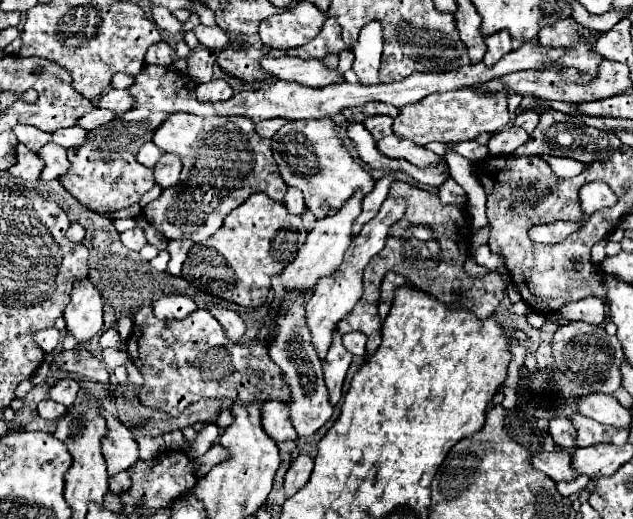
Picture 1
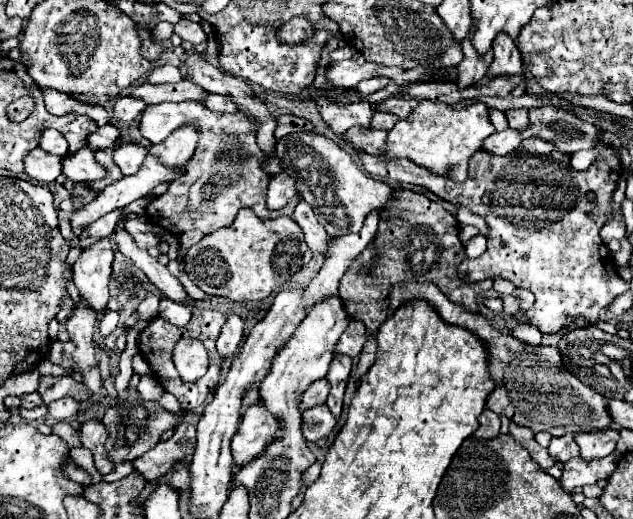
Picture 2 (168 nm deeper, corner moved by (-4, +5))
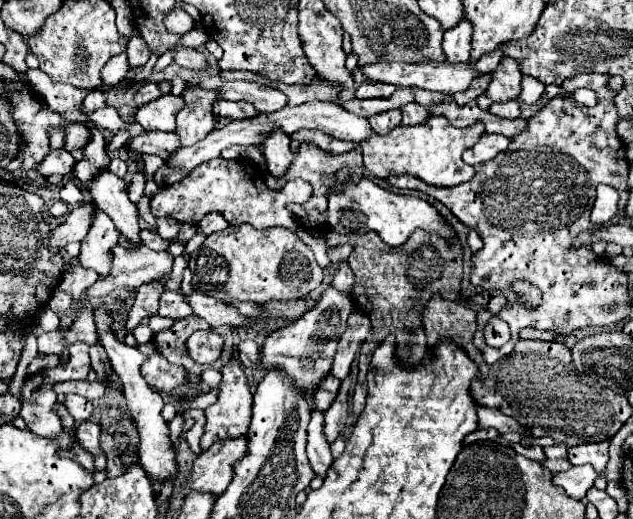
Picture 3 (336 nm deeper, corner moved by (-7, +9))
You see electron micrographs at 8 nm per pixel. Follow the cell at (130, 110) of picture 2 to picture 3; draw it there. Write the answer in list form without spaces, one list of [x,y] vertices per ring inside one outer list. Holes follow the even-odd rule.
[[[146,82],[146,84],[134,94],[134,102],[136,102],[136,106],[142,106],[142,104],[148,104],[148,102],[160,98],[160,96],[162,96],[160,86],[158,86],[156,82]]]

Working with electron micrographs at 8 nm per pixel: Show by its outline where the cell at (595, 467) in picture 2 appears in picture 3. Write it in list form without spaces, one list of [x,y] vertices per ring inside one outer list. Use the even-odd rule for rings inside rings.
[[[572,466],[566,472],[554,474],[552,476],[552,482],[556,486],[562,486],[566,490],[566,494],[572,496],[574,500],[582,500],[584,494],[588,492],[588,488],[594,486],[596,476],[598,474],[596,474],[594,468],[588,468],[588,466]]]

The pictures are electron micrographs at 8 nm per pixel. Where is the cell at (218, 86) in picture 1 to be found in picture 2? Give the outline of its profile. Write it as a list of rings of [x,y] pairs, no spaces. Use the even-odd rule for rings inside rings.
[[[209,92],[207,96],[205,96],[205,106],[209,108],[209,110],[213,110],[213,112],[235,112],[237,110],[237,106],[235,106],[235,102],[229,98],[229,96],[221,96],[221,94],[213,94],[213,92]]]

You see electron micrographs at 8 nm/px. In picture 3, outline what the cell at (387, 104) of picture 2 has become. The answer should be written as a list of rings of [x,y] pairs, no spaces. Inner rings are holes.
[[[410,102],[410,104],[406,104],[404,108],[402,108],[402,122],[404,124],[410,124],[410,126],[416,126],[416,124],[424,124],[428,118],[430,118],[430,114],[428,114],[428,110],[424,108],[424,106],[420,106],[420,104],[416,104],[416,102]]]

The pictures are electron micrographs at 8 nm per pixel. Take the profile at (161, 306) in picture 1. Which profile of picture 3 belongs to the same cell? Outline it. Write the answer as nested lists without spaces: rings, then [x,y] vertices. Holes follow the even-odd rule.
[[[164,290],[162,296],[160,296],[160,310],[158,310],[158,314],[160,316],[168,316],[172,320],[180,320],[184,316],[190,316],[192,308],[188,306],[188,300],[180,292]]]

